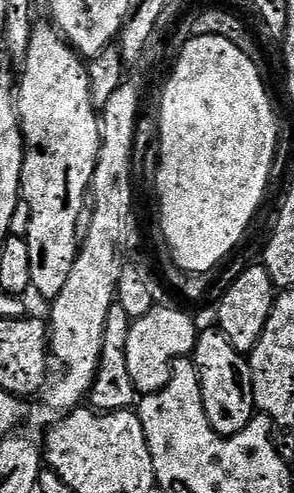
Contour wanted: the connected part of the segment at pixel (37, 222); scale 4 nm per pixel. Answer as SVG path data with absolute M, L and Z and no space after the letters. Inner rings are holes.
M35 26L30 47L24 60L26 76L17 88L18 112L22 118L22 133L26 136L26 156L22 170L24 203L30 206L30 235L32 253L33 290L52 301L68 285L68 277L80 250L78 222L82 219L82 206L87 206L88 192L94 182L94 170L102 148L100 115L92 101L90 72L81 55L62 38L53 26Z

